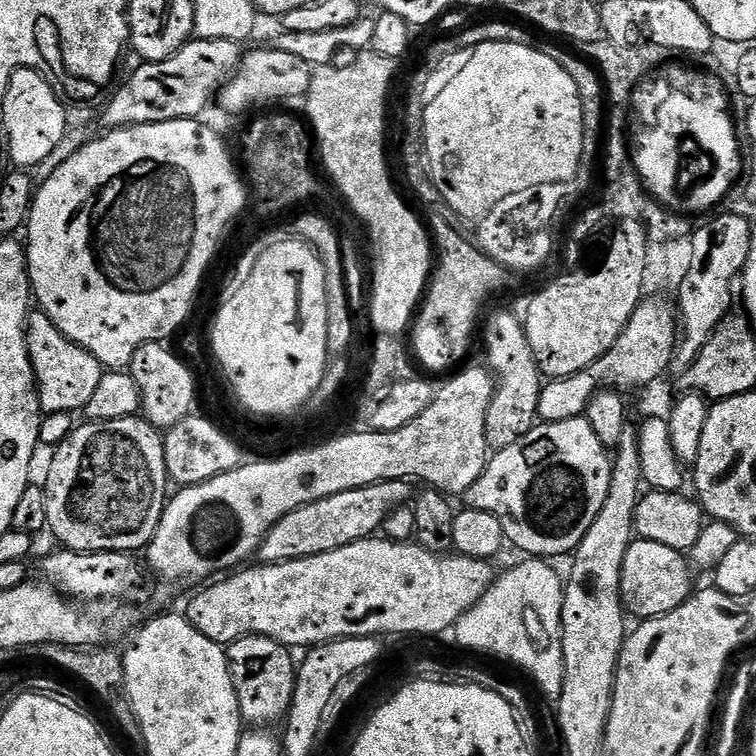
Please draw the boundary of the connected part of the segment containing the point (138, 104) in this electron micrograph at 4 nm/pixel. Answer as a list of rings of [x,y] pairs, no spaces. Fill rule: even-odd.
[[[193,38],[170,59],[141,63],[103,110],[100,118],[102,128],[112,131],[115,128],[199,117],[199,112],[211,100],[213,103],[221,86],[239,68],[242,59],[240,50],[241,45],[234,41]]]

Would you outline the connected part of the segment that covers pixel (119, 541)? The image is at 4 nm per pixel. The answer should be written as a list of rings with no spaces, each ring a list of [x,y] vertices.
[[[139,415],[127,416],[114,422],[84,422],[84,425],[73,427],[72,433],[58,445],[55,445],[52,461],[48,464],[48,477],[42,481],[42,487],[46,494],[46,518],[48,519],[47,531],[56,535],[57,545],[63,546],[70,552],[131,552],[133,554],[147,549],[152,536],[156,532],[158,522],[164,513],[164,506],[169,499],[170,481],[166,470],[166,458],[164,457],[163,435]]]

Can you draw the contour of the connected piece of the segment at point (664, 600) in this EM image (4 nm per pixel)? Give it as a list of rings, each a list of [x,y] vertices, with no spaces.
[[[633,539],[626,550],[626,562],[622,562],[620,597],[625,613],[642,621],[653,620],[662,614],[678,610],[678,606],[682,606],[682,602],[686,602],[694,591],[692,576],[694,577],[694,572],[685,553],[670,550],[670,546],[661,546],[659,542]]]

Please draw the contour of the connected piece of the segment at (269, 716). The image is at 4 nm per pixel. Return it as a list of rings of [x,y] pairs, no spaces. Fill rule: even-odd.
[[[243,636],[227,645],[228,669],[238,694],[240,715],[248,726],[272,726],[285,719],[296,689],[297,661],[285,644],[265,636]]]

